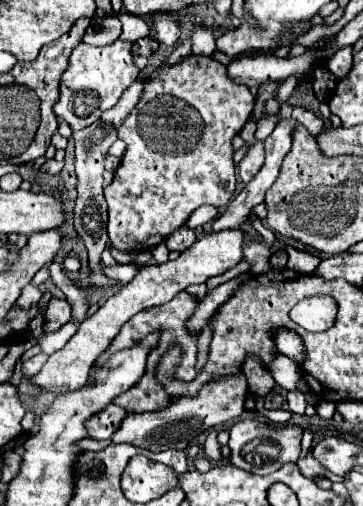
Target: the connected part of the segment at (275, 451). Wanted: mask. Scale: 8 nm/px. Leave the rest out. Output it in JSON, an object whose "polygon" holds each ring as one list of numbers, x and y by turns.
{"polygon":[[243,420,231,428,231,440,229,440,231,464,247,472,267,476,279,470,279,466,299,460,301,436,303,436,303,428,299,426,291,426,291,424,277,426,277,424,263,424,259,420]]}

